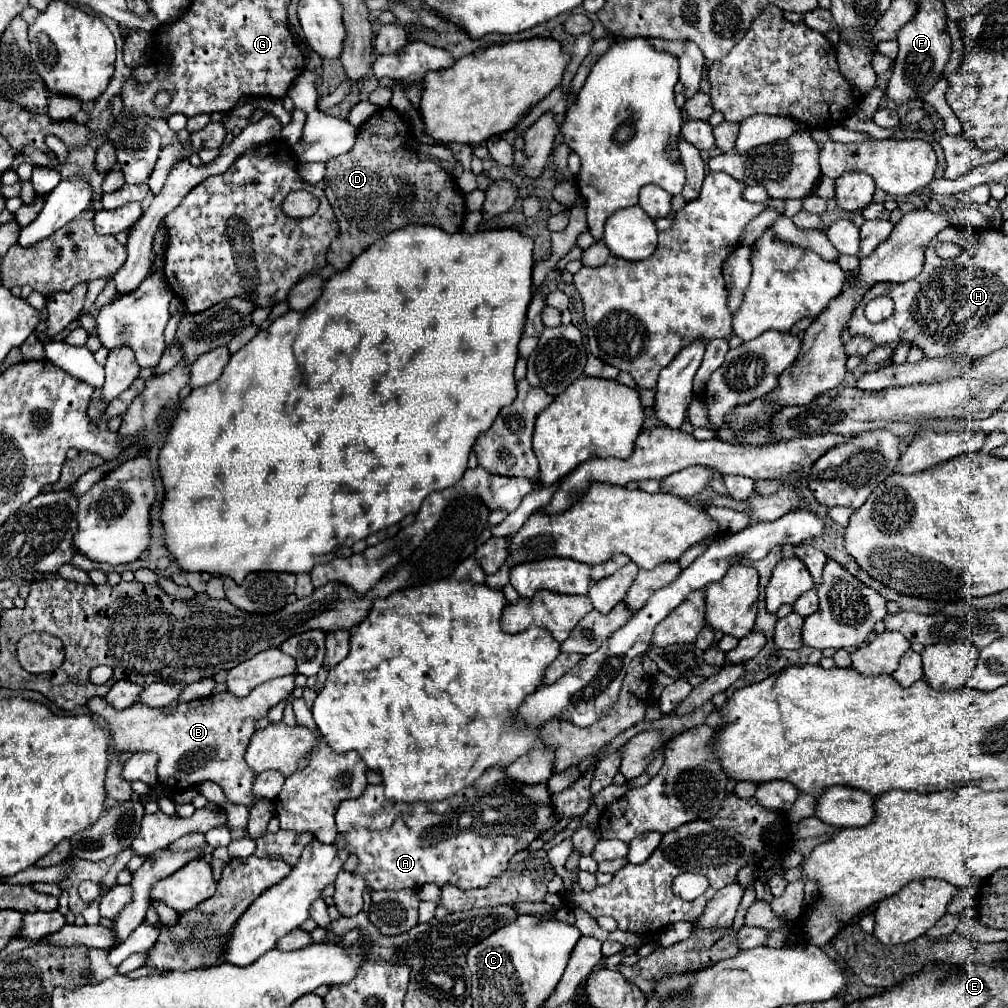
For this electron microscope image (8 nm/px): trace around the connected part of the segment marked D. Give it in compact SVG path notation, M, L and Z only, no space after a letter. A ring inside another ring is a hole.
M380 108L360 126L352 150L326 162L324 194L340 224L340 232L332 240L326 258L336 270L344 270L370 244L402 226L430 224L450 234L462 228L466 214L464 192L458 186L454 192L454 180L438 168L436 160L418 160L418 156L406 148L406 128L408 124L398 110ZM404 182L414 186L416 200L410 206L404 206L398 196L400 184Z

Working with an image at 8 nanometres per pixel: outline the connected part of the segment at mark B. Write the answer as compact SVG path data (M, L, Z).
M282 676L282 678L260 684L246 698L236 698L232 692L226 690L226 692L220 692L220 694L214 694L208 698L200 698L200 700L192 700L192 702L180 702L174 712L166 712L164 708L150 708L146 704L134 704L130 708L116 710L114 706L110 706L106 702L106 698L100 698L100 696L92 698L88 702L88 708L92 712L100 714L110 724L116 750L120 750L120 752L148 752L148 750L156 752L158 754L158 764L156 764L158 778L162 782L170 784L174 790L186 790L186 788L198 786L204 780L212 780L222 788L222 792L228 800L232 800L234 804L244 804L244 806L252 808L258 802L258 798L252 794L252 786L254 786L258 774L252 772L244 760L246 746L248 746L248 742L256 730L256 722L260 718L264 718L266 712L274 704L288 698L292 694L292 690L294 690L294 676Z

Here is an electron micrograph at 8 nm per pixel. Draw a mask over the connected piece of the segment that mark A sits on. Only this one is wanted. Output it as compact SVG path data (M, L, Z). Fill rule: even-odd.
M500 768L484 772L472 786L464 788L460 796L452 796L452 800L446 800L444 804L392 804L388 800L380 800L380 794L382 784L368 784L360 798L344 800L336 808L336 846L348 848L352 854L356 852L356 874L360 874L366 880L366 886L372 890L418 890L426 882L434 882L438 886L452 882L460 888L486 886L492 878L504 872L508 860L516 852L528 848L528 844L556 820L550 808L546 784L536 788L516 784L514 780L508 780Z

